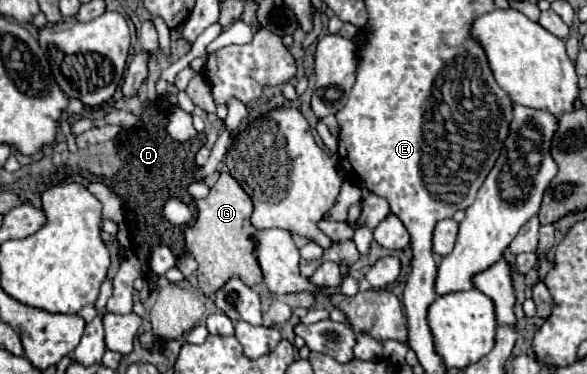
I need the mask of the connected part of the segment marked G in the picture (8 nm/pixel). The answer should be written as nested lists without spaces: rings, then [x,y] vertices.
[[[220,173],[218,181],[210,189],[206,199],[194,201],[198,209],[196,223],[186,229],[186,247],[198,261],[198,285],[204,295],[216,293],[228,279],[238,277],[248,287],[256,287],[262,283],[260,277],[260,265],[256,265],[256,255],[252,253],[252,239],[248,233],[252,233],[252,201],[244,193],[244,189],[238,185],[238,181],[228,173]]]

